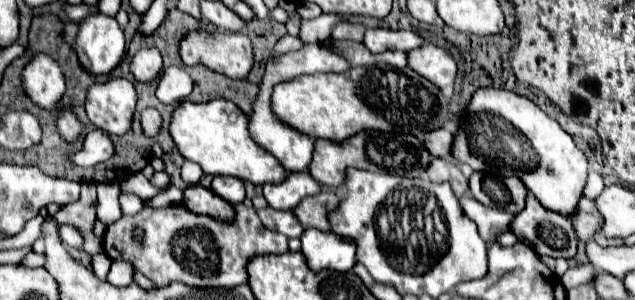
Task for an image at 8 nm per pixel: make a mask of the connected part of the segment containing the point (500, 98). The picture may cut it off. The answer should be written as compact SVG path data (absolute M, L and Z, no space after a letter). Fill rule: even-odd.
M481 88L475 92L471 98L467 112L495 112L507 122L511 122L521 134L525 134L539 154L539 166L529 172L517 170L517 176L525 182L525 186L537 196L537 200L543 204L543 208L563 214L563 216L573 216L577 210L579 200L583 198L583 188L587 184L587 156L575 146L573 138L553 120L549 118L539 106L535 106L531 100L517 96L507 90L499 88Z

